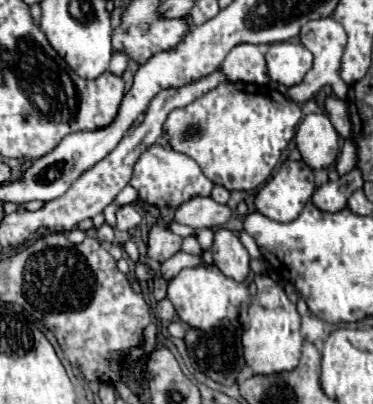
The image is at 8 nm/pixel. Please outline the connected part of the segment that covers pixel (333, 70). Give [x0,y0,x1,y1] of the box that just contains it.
[286,17,348,103]

